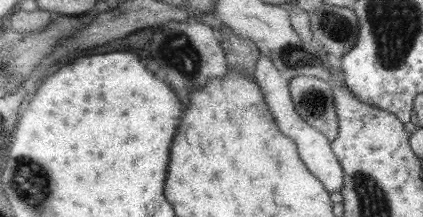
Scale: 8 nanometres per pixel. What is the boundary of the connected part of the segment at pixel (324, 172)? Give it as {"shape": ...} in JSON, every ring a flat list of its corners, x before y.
{"shape":[[261,56,256,62,253,73,255,84,261,87,262,94,265,95,266,106,269,107,270,114,274,117,278,129,282,131,287,138,292,139,297,146,299,157,319,182,328,191,337,192,343,186,343,174,341,164,338,162,334,151,330,149,330,141,321,133,315,130,310,123,306,123,294,109,293,100,290,98,290,91,287,80,283,79,282,74,274,66,269,58]]}

